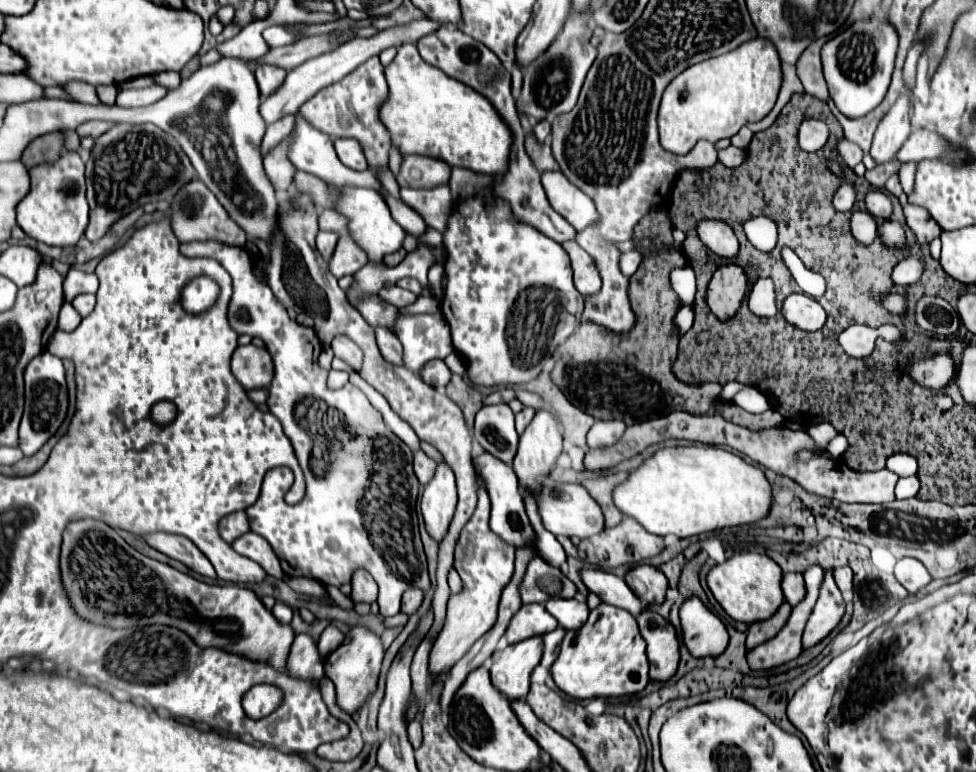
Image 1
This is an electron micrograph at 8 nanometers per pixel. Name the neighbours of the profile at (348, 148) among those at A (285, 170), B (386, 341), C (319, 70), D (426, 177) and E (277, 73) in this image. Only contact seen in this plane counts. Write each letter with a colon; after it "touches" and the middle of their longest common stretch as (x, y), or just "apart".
A: apart
B: apart
C: apart
D: apart
E: apart

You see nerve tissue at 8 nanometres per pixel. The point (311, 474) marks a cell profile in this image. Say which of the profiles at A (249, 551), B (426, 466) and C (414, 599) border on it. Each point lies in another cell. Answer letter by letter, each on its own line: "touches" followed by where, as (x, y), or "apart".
A: touches (271, 549)
B: touches (412, 467)
C: touches (410, 587)

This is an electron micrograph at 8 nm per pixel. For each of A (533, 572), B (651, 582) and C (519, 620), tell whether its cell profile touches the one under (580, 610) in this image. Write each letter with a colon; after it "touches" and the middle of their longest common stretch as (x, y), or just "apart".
A: touches (558, 597)
B: apart
C: touches (550, 614)

